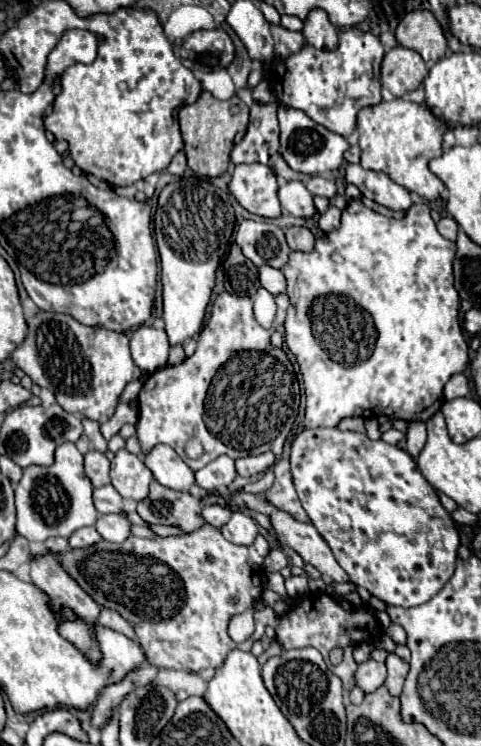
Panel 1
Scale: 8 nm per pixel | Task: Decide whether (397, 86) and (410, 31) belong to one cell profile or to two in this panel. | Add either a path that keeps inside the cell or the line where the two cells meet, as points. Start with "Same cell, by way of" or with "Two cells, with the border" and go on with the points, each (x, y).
Two cells, with the border (398, 44), (407, 47), (407, 49), (417, 51), (426, 63)

